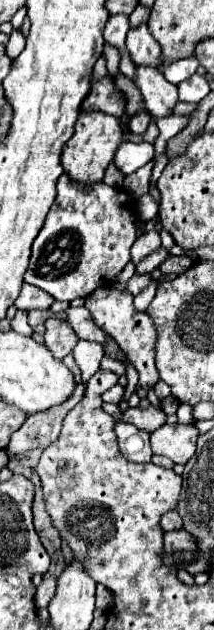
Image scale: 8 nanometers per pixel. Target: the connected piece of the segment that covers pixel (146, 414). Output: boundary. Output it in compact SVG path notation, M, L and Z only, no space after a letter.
M149 405L147 409L139 409L139 407L129 407L123 411L121 417L125 423L133 423L135 427L151 433L155 429L159 429L165 423L165 413L153 405Z

